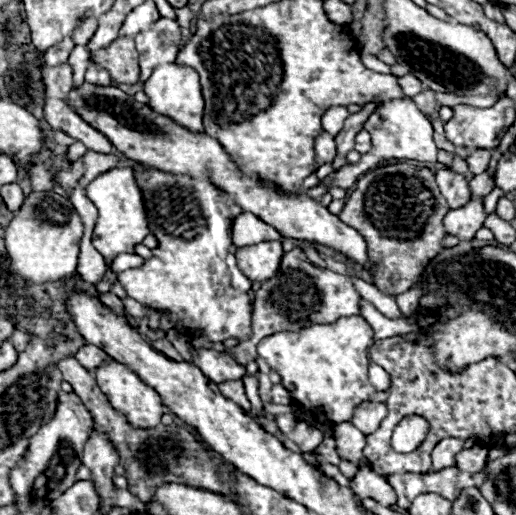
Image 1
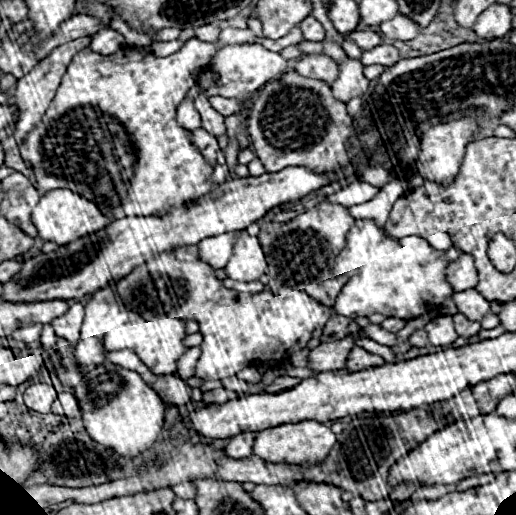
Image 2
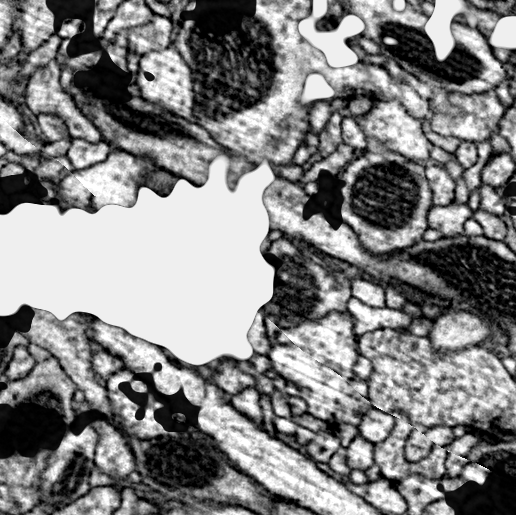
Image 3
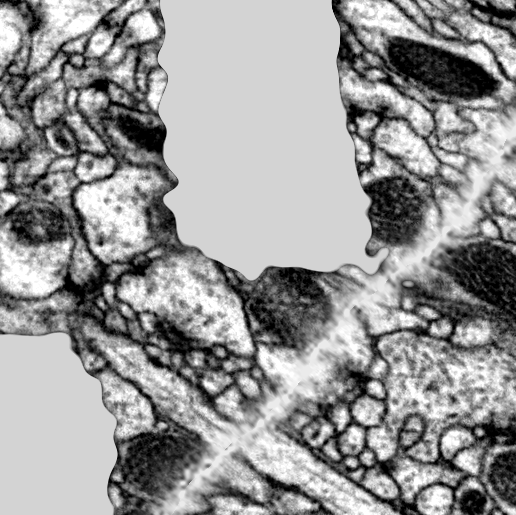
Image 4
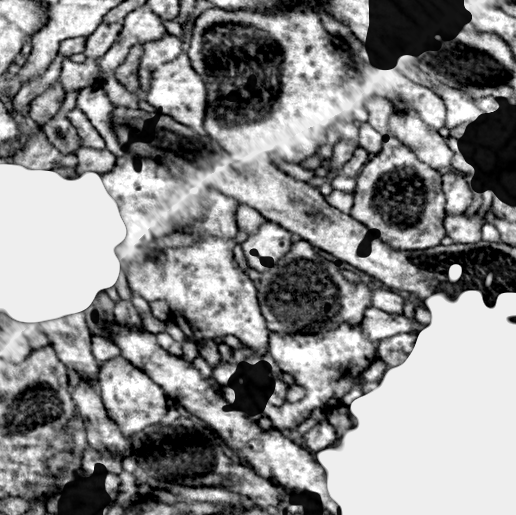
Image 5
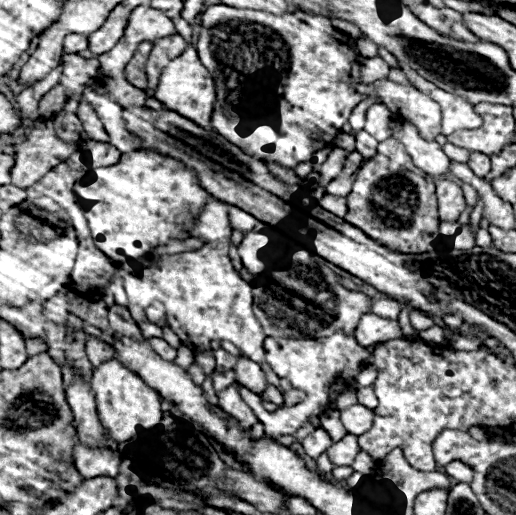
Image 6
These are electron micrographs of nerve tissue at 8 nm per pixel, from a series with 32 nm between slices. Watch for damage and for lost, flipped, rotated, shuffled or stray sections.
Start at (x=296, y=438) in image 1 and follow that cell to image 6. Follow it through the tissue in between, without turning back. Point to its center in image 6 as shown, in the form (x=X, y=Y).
(x=315, y=444)

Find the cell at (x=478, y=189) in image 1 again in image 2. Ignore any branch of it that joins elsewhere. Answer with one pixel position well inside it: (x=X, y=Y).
(x=338, y=52)

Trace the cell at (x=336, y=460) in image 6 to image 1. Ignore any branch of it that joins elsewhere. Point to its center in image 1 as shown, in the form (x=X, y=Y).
(x=349, y=442)

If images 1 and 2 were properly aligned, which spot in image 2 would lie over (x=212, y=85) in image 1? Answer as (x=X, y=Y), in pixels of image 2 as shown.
(x=83, y=185)

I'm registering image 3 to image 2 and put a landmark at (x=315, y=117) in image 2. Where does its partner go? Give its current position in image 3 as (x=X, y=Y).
(x=401, y=212)

